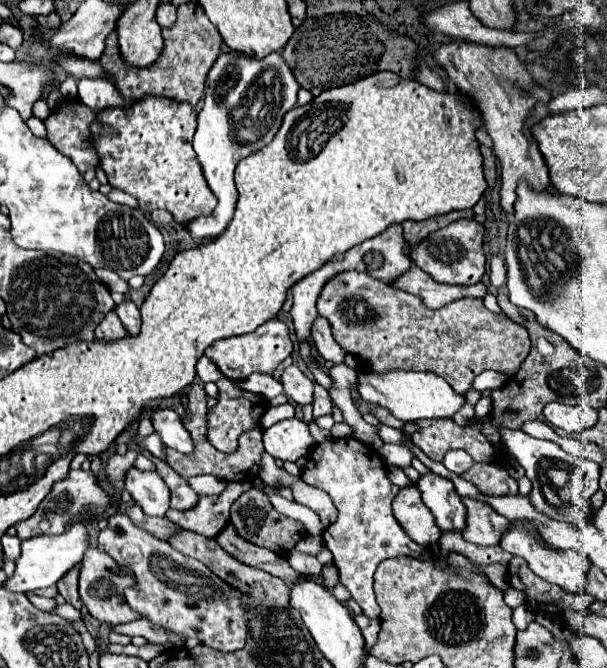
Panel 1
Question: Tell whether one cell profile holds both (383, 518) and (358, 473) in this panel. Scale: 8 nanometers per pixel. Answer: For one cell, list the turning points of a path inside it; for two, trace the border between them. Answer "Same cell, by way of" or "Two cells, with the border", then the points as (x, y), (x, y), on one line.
Same cell, by way of (373, 513), (367, 479)

